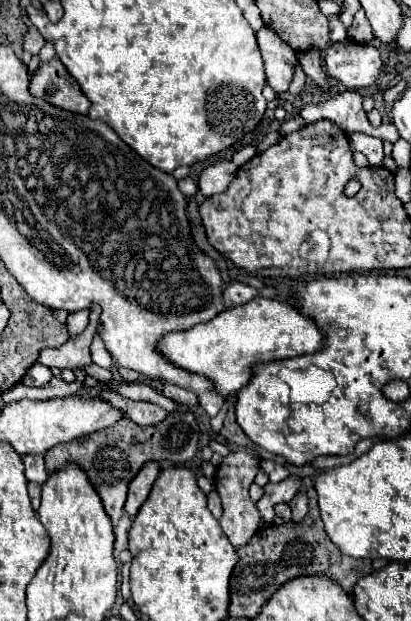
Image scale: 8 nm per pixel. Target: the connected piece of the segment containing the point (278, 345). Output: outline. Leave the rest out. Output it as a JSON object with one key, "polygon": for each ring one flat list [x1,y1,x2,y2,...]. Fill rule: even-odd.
{"polygon":[[256,296,242,306,228,308,210,322,198,324,188,332,172,332,158,342,158,350,172,364,196,374,204,374,214,382,222,396,242,390,258,362,266,364,302,354,314,354,320,352,322,346,324,334,312,322,312,318,300,314,292,304,262,296]]}

